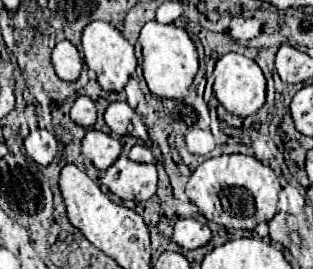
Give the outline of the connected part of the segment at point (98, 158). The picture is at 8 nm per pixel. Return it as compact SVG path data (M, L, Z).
M90 129L86 131L86 137L82 139L82 153L92 161L96 169L106 171L120 157L122 145L116 137Z

